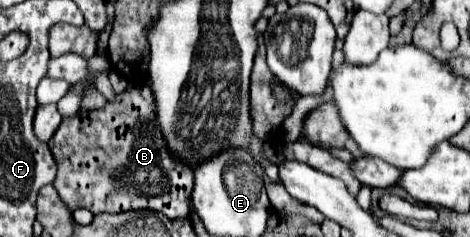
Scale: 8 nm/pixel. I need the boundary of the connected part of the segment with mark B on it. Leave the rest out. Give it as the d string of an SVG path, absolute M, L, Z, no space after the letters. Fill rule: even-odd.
M131 83L123 93L117 95L115 101L107 101L103 109L81 109L77 115L65 117L51 137L49 147L57 161L57 177L53 181L53 187L71 211L85 207L97 215L103 211L121 213L129 209L153 209L165 213L169 219L187 219L191 215L189 199L193 191L193 171L179 167L179 163L171 159L163 137L159 135L159 127L155 127L153 99L145 83Z

